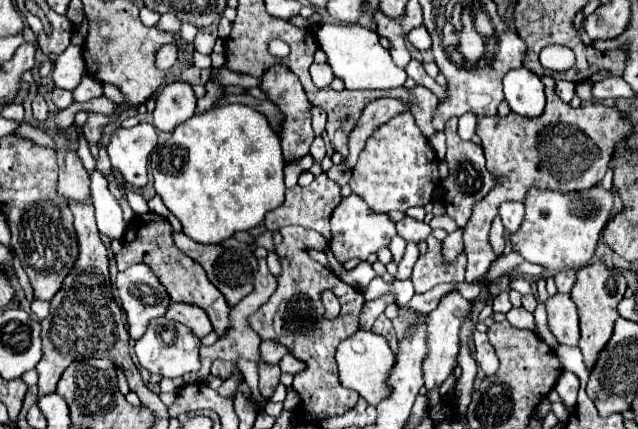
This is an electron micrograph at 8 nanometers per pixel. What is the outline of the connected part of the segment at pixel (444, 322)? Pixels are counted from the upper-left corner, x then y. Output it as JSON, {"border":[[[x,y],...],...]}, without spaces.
{"border":[[[455,288],[451,292],[447,292],[439,306],[429,312],[425,316],[425,324],[427,324],[427,354],[423,358],[423,380],[425,380],[425,388],[427,390],[433,390],[433,388],[439,388],[447,378],[449,374],[459,366],[459,348],[461,348],[461,338],[459,338],[459,330],[461,330],[461,324],[465,322],[465,318],[469,316],[471,312],[471,302],[465,300]]]}

